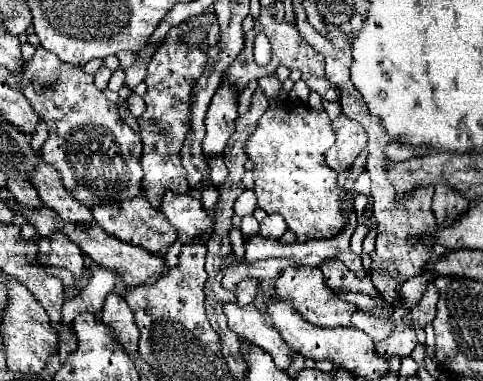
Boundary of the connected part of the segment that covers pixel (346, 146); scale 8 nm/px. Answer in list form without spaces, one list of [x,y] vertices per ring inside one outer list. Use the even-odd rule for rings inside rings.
[[[340,115],[334,121],[336,127],[336,143],[334,147],[330,147],[324,157],[328,161],[328,165],[336,171],[340,169],[348,169],[361,152],[361,147],[367,145],[367,134],[360,123],[356,123],[354,119],[348,119],[346,115]]]

